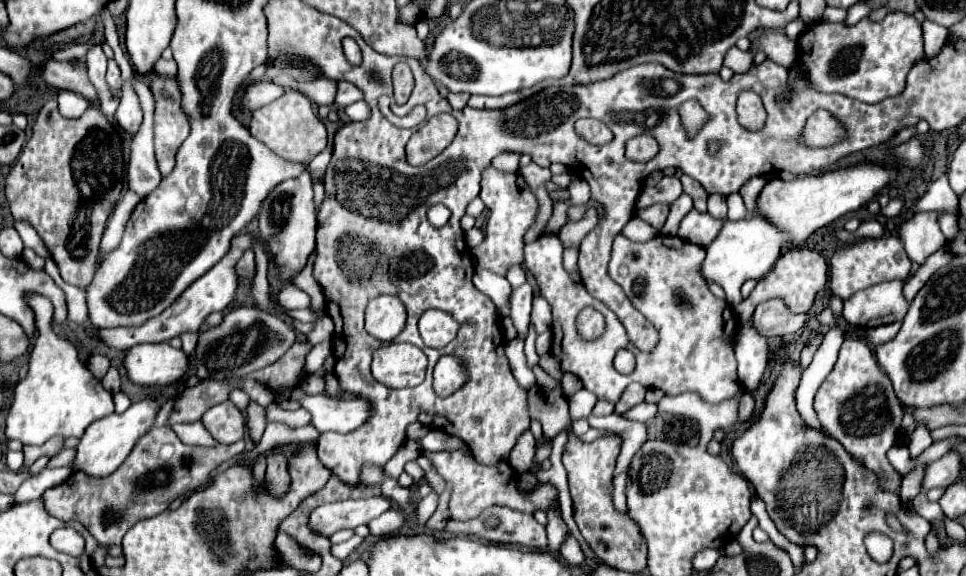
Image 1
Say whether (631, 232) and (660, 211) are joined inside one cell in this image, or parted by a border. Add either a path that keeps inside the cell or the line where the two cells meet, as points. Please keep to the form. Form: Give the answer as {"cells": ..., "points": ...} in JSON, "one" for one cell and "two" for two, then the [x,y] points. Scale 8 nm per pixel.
{"cells":"two","points":[[636,218],[642,219],[644,220],[644,222],[647,222],[653,229],[657,231],[658,234]]}

